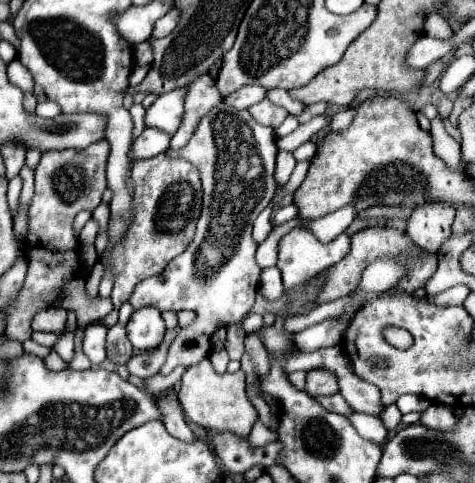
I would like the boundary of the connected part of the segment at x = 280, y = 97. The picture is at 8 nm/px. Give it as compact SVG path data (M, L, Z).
M270 89L270 91L266 93L266 99L272 101L274 105L284 107L284 109L286 109L290 115L294 115L294 117L304 111L304 105L298 105L298 101L294 101L294 99L288 95L288 91L284 91L284 89Z

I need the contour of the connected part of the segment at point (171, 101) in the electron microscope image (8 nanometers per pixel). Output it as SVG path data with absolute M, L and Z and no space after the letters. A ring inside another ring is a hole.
M186 87L172 89L160 95L156 103L146 111L146 125L158 127L166 133L176 133L184 113L184 95L186 95Z

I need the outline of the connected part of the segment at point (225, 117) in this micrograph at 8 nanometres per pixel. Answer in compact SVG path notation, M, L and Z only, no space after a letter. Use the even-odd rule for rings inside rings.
M226 103L214 107L202 119L186 147L166 151L170 159L186 159L200 171L204 203L196 225L196 237L186 253L170 261L160 275L140 281L130 297L134 309L154 305L162 312L192 309L196 313L196 319L181 328L171 343L166 363L160 371L162 375L172 373L178 365L190 367L206 359L210 355L212 335L220 327L238 323L250 313L262 271L254 259L258 243L252 238L252 223L278 189L274 181L276 153L274 129L256 123L246 109L238 111Z

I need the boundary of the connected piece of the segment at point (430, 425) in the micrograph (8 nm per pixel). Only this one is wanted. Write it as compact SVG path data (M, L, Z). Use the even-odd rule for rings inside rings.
M434 403L422 413L418 423L424 425L426 429L432 429L432 431L450 431L458 423L458 417L452 413L450 407Z

